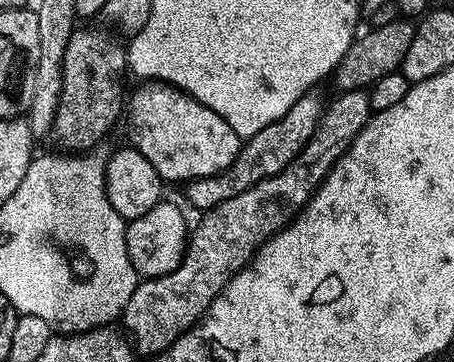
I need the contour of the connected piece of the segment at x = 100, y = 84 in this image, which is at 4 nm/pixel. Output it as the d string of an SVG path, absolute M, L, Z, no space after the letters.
M75 29L64 54L64 88L60 92L60 108L52 131L59 147L70 152L86 152L94 146L124 114L122 77L128 74L128 50L106 30Z

